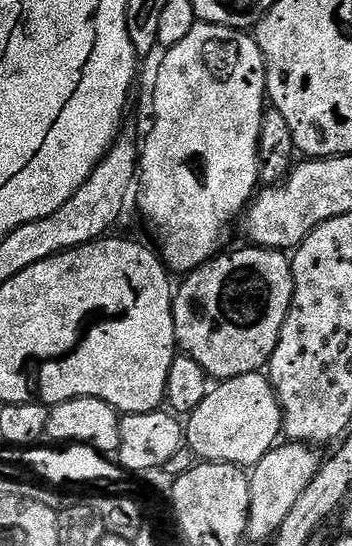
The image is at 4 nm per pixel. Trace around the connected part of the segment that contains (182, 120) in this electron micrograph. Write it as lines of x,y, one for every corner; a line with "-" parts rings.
196,21
194,28
190,28
190,32
186,32
186,37
178,44
167,47
163,51
164,59
160,62
160,67
156,70
156,87
152,90
152,127
148,130
148,139
142,142
142,149
140,152
140,164
138,167
138,190
140,186
140,210
144,213
144,218
150,225
156,229
156,238
160,241
158,245
159,253
162,255
162,261
169,271
176,272
176,270
184,270
183,272
191,272
197,270
204,262
209,262
211,258
215,258
217,254
221,253
229,245
228,237
232,234
232,221
239,219
244,211
248,209
248,203
252,201
254,195
257,193
258,187
261,185
262,179
260,176
260,137
262,136
262,120
264,119
264,111
266,109
266,95
268,93
268,85
266,84
266,64
262,52
258,48
255,37
251,33
243,30
235,30
234,28
226,28
218,24
210,24
209,22

